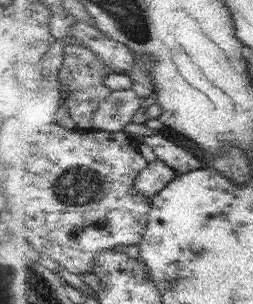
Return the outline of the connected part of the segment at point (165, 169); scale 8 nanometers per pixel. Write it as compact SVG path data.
M157 158L139 175L138 190L141 194L154 198L179 175L171 164Z

